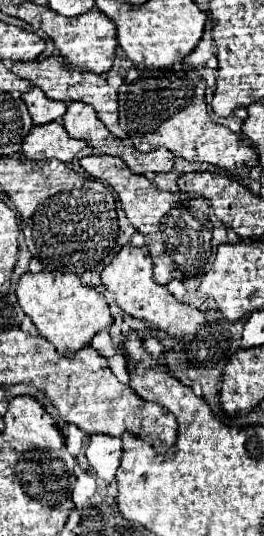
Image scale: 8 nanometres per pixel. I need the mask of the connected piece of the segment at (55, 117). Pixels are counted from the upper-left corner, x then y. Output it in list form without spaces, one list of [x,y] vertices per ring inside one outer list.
[[[31,87],[27,93],[23,93],[23,101],[29,109],[29,115],[35,125],[51,123],[51,121],[61,121],[61,117],[67,111],[67,105],[63,101],[53,101],[49,99],[43,91],[37,87]]]

